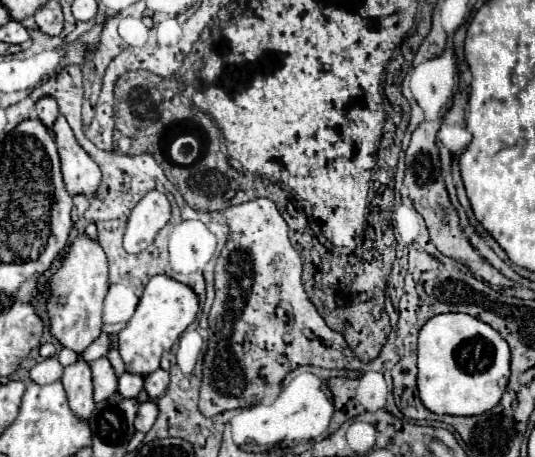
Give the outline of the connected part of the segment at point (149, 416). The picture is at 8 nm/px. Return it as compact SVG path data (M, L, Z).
M152 400L140 404L138 416L136 416L136 422L134 422L134 428L136 428L138 432L144 432L144 434L146 434L146 432L152 428L156 416L158 416L158 406L156 406Z

